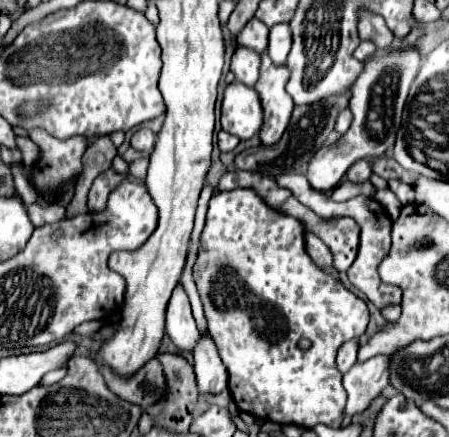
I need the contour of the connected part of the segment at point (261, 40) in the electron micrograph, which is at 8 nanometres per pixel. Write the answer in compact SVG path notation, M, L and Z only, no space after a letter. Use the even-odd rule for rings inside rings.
M251 19L247 27L237 35L237 43L253 49L255 53L263 53L267 49L267 35L269 35L267 25L263 25L257 19Z

